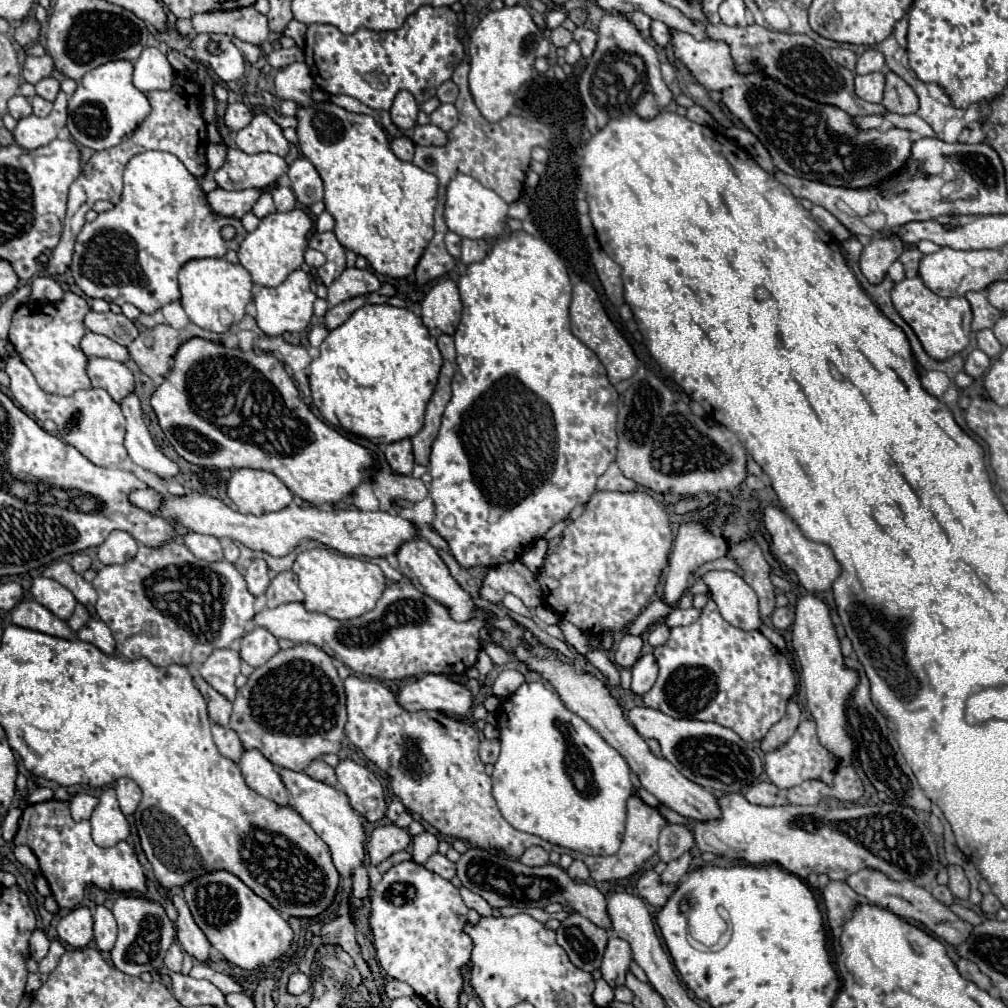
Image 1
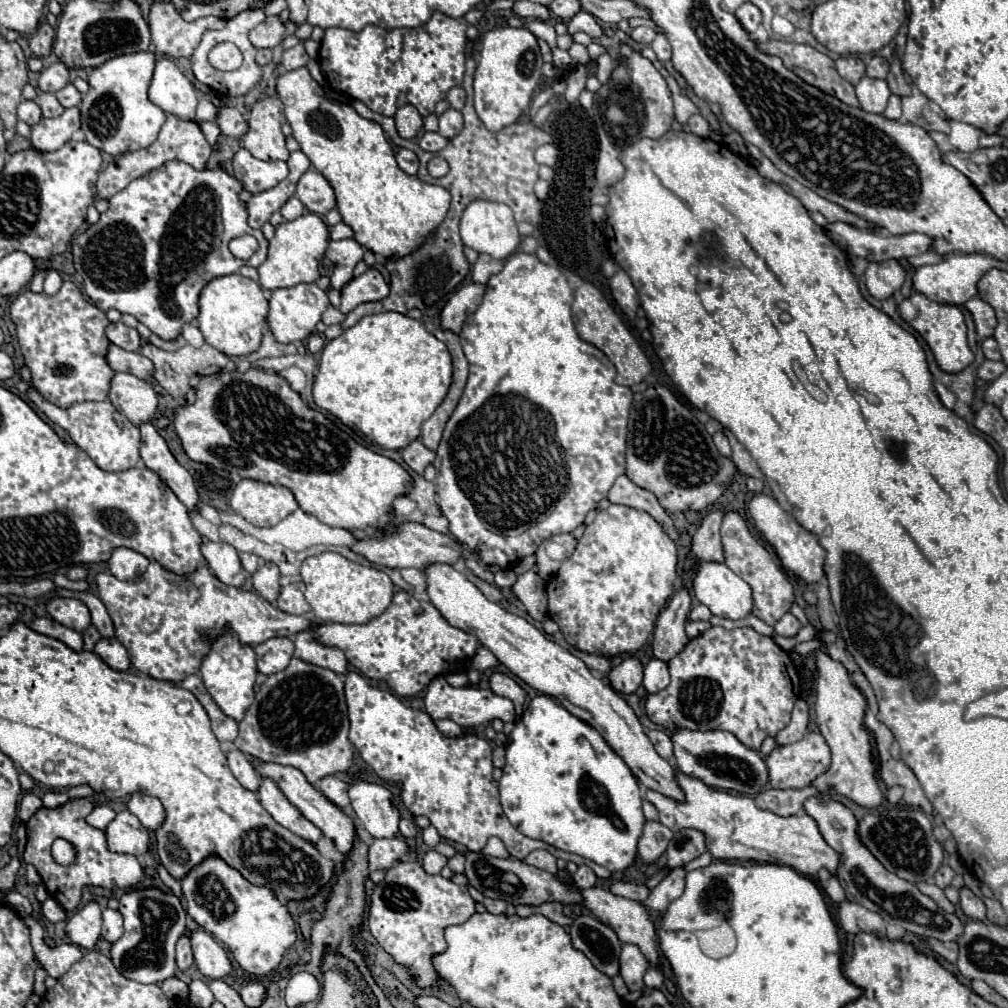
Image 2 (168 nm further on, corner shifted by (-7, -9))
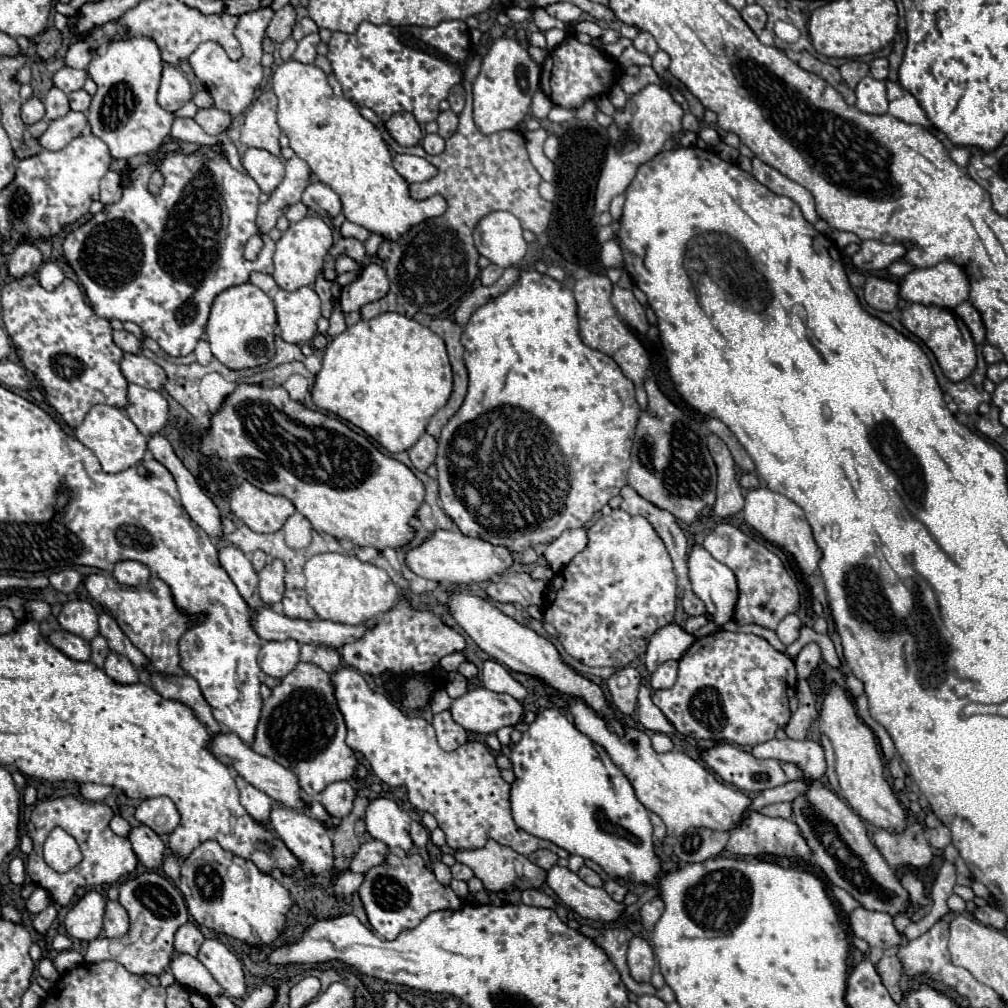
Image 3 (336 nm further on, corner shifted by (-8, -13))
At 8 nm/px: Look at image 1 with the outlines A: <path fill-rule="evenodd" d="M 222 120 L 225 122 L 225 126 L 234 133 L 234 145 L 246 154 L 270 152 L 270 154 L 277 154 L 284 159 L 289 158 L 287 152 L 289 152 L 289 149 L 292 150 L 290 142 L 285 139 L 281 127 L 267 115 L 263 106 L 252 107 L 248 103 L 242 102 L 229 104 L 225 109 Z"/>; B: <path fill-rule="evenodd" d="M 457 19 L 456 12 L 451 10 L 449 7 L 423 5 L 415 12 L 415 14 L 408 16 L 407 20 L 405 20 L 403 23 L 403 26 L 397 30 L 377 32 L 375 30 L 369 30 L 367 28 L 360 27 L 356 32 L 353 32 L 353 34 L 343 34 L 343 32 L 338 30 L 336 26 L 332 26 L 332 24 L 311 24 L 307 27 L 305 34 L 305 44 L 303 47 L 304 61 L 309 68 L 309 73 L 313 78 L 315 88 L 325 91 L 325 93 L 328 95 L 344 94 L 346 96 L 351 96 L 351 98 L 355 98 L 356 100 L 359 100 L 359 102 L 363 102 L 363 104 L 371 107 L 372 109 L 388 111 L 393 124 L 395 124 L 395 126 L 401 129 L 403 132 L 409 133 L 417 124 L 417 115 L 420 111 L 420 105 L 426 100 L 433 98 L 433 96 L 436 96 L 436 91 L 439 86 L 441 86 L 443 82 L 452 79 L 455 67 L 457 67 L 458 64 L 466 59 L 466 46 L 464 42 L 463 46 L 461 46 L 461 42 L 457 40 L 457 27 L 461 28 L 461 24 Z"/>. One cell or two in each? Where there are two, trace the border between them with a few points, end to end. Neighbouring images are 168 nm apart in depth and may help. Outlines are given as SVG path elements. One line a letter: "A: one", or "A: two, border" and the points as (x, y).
A: two, border (252, 107), (252, 117), (248, 124), (234, 133)
B: two, border (419, 105), (406, 89), (401, 89), (392, 99), (389, 110)

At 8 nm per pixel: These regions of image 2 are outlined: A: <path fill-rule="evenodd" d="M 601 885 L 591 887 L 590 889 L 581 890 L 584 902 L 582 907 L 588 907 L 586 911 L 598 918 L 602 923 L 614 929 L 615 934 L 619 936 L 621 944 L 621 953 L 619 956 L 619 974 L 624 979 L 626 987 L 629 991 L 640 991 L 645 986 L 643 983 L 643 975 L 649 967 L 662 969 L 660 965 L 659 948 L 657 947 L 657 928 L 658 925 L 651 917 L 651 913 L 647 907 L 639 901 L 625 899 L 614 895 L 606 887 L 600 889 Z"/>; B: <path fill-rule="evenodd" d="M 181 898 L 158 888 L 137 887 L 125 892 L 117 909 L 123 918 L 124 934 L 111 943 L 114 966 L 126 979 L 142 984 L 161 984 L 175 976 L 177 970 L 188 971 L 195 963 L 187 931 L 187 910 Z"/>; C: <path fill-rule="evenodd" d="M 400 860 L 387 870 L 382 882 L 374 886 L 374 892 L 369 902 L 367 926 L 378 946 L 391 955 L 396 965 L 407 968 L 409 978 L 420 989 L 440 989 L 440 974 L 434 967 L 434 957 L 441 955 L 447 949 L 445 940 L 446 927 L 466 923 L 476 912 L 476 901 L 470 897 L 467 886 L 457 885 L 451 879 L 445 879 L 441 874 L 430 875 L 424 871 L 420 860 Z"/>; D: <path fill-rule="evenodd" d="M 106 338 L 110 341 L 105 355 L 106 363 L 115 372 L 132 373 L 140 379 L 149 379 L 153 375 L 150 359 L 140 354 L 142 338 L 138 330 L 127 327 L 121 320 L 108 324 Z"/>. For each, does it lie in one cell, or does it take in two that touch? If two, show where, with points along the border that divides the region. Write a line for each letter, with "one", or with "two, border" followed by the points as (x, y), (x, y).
A: two, border (621, 944), (634, 944), (649, 966)
B: two, border (187, 933), (175, 943), (174, 960), (178, 969)
C: one
D: two, border (111, 344), (113, 343), (125, 350), (138, 352)

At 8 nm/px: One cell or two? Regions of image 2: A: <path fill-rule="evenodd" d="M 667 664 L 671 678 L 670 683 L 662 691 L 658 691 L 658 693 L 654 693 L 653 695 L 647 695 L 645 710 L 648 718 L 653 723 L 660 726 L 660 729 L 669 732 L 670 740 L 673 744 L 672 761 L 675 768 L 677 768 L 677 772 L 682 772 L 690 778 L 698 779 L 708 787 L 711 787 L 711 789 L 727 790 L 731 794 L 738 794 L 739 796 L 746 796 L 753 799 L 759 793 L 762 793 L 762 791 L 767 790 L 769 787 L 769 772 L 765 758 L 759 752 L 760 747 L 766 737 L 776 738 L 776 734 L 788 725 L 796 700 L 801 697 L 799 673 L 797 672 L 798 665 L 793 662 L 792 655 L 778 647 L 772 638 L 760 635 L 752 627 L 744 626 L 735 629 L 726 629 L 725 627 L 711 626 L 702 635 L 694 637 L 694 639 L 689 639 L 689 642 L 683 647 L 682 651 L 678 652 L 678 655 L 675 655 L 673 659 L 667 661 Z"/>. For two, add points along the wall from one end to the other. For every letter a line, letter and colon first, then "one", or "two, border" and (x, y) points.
A: two, border (668, 731), (675, 727), (695, 730), (728, 730), (749, 748), (758, 751)

